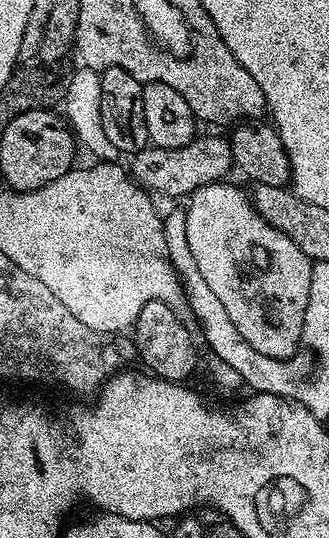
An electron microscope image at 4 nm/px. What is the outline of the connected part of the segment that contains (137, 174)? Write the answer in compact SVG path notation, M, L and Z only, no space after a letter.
M199 134L187 147L175 151L165 152L161 149L139 151L132 159L134 163L132 178L135 183L151 192L159 191L162 195L189 197L194 194L197 187L209 183L221 183L227 178L226 159L228 163L228 143L223 136L221 139L218 135Z

